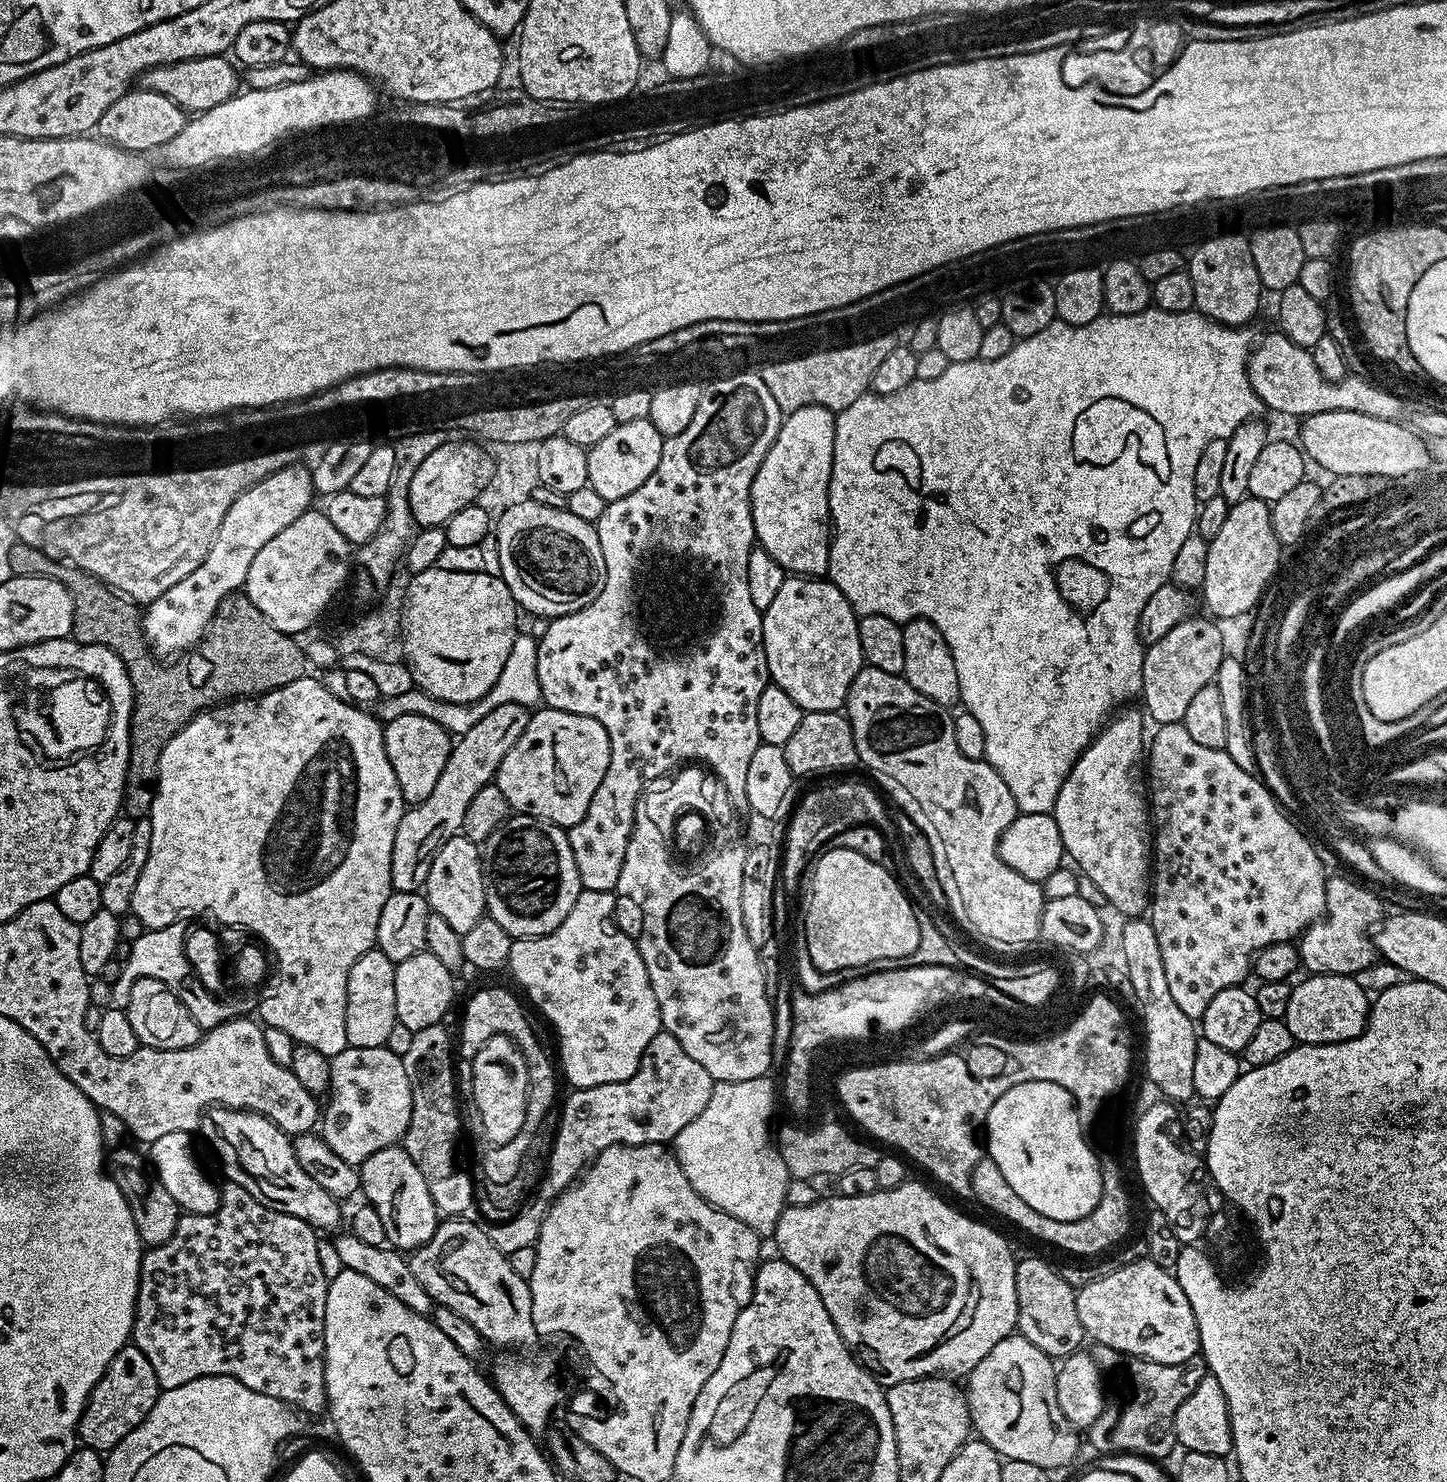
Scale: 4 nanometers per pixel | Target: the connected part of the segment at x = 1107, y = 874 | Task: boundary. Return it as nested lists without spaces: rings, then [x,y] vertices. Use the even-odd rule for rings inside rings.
[[[1137,708],[1117,711],[1096,733],[1092,743],[1081,752],[1076,765],[1068,772],[1054,809],[1056,825],[1062,834],[1065,853],[1073,860],[1071,863],[1079,869],[1085,881],[1088,879],[1105,896],[1103,899],[1109,905],[1116,907],[1127,918],[1139,917],[1149,907],[1150,855],[1154,850],[1150,839],[1150,804],[1142,791],[1141,781],[1139,784],[1132,777],[1132,767],[1139,760],[1141,763],[1142,753],[1146,748],[1146,716]]]

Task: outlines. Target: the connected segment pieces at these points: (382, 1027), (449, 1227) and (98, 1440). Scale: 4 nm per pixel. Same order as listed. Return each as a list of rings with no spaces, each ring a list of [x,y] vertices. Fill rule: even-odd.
[[[373,948],[354,966],[348,975],[348,997],[346,998],[346,1038],[353,1048],[382,1048],[390,1038],[390,1030],[398,1023],[396,999],[394,998],[394,978],[396,965],[380,949]]]
[[[459,1218],[441,1219],[431,1238],[407,1257],[409,1268],[433,1302],[439,1307],[454,1310],[454,1314],[462,1314],[462,1318],[466,1318],[466,1322],[470,1322],[470,1326],[474,1326],[480,1337],[490,1344],[501,1344],[504,1350],[520,1350],[516,1348],[537,1343],[536,1327],[532,1321],[530,1286],[526,1280],[518,1278],[505,1252],[498,1250],[498,1246],[490,1242],[487,1231],[478,1225],[471,1220]]]
[[[135,1342],[125,1344],[88,1395],[88,1404],[84,1407],[78,1429],[79,1443],[101,1454],[111,1452],[122,1438],[126,1438],[126,1434],[130,1434],[130,1430],[148,1417],[150,1410],[154,1410],[161,1391],[158,1374],[154,1374],[154,1366],[150,1366],[150,1358],[138,1350]]]

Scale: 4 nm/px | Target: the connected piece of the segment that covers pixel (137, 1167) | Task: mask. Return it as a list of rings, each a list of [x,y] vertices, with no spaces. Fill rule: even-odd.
[[[117,1147],[115,1149],[117,1152],[113,1156],[111,1153],[106,1168],[112,1180],[122,1190],[122,1194],[130,1206],[141,1245],[153,1248],[166,1242],[170,1238],[170,1234],[174,1234],[174,1226],[178,1226],[182,1209],[178,1206],[178,1202],[174,1202],[173,1196],[167,1192],[166,1186],[162,1186],[160,1179],[150,1171],[145,1153],[143,1156],[142,1153],[135,1152],[132,1148],[124,1147]]]

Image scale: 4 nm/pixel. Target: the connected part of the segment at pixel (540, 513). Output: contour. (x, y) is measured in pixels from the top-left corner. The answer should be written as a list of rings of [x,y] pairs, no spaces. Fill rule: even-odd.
[[[530,499],[523,500],[518,502],[518,506],[510,506],[510,510],[498,517],[494,524],[494,535],[500,563],[498,574],[523,611],[525,608],[543,618],[569,616],[581,612],[602,594],[608,577],[606,558],[602,558],[602,542],[598,542],[593,525],[582,522],[582,518],[574,518],[574,514],[570,514],[567,508],[555,509]]]

